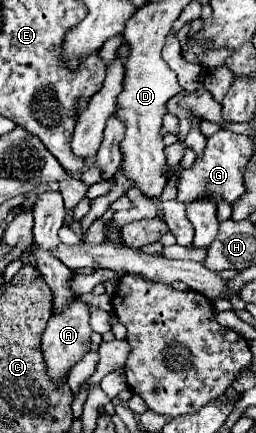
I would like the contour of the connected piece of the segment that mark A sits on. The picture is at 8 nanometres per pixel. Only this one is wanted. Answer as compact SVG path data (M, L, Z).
M76 296L60 314L54 312L52 318L48 320L48 326L42 336L42 352L44 352L44 360L48 366L48 374L56 384L60 384L62 378L72 370L72 366L82 358L82 354L88 352L90 334L92 334L88 318L90 318L88 304Z

